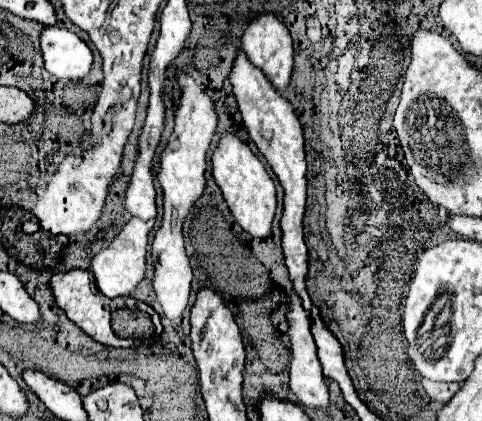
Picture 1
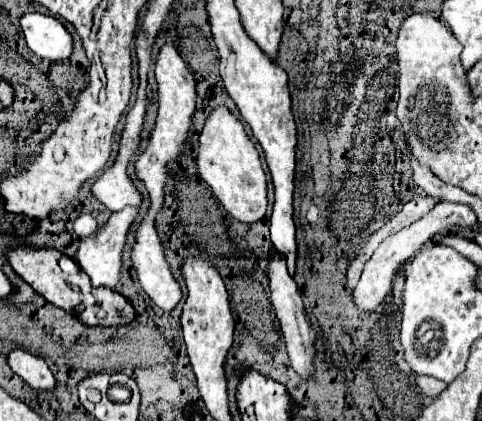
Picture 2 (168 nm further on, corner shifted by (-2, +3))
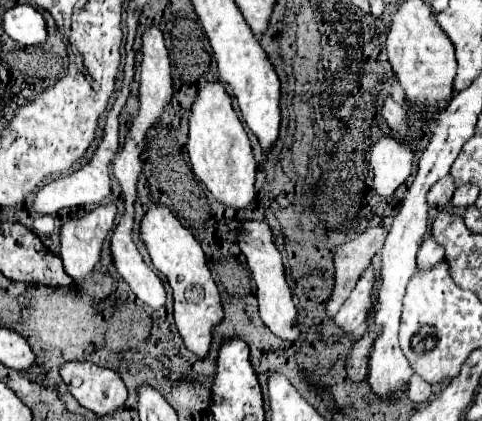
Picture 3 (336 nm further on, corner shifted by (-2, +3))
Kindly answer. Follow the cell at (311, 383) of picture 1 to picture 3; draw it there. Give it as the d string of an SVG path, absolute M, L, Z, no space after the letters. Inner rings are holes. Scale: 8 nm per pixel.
M241 221L239 231L239 247L247 257L247 265L253 273L253 279L257 283L257 301L259 301L259 315L263 323L283 341L297 341L301 331L297 325L297 307L293 303L291 287L285 277L285 267L281 261L281 253L273 243L273 233L265 221Z

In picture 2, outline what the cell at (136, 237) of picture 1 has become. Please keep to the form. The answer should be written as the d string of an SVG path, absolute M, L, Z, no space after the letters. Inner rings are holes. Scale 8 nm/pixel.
M135 207L121 209L121 211L113 213L99 231L95 231L93 235L85 237L85 239L79 243L73 261L79 265L81 271L85 271L85 273L89 275L91 285L95 285L95 287L105 285L105 287L111 287L111 289L117 285L117 281L119 281L119 277L121 277L121 273L123 273L121 253L123 253L123 247L125 247L125 237L127 237L127 233L129 233L129 227L131 227L135 215L137 215L137 209L135 209Z

